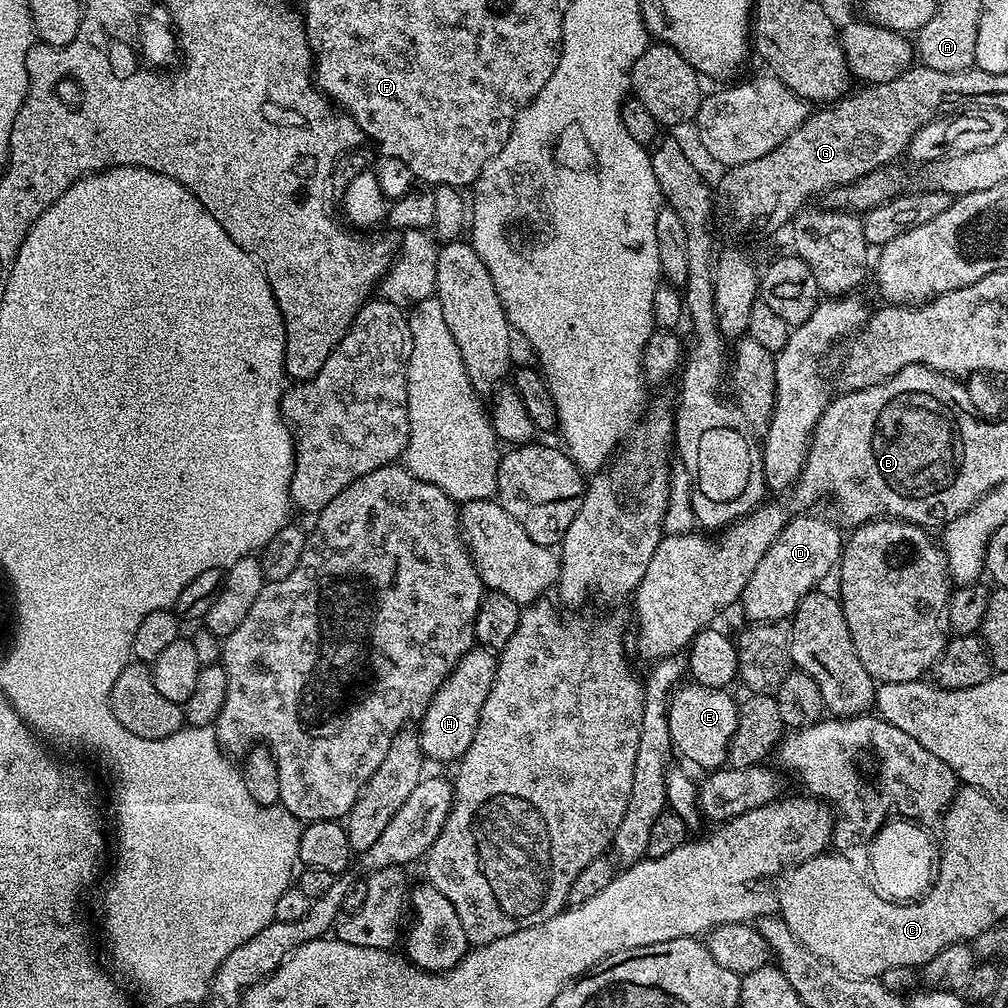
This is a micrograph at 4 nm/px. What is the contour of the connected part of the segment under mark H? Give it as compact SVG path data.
M476 646L465 656L461 656L458 663L452 667L452 672L428 703L428 709L424 711L418 724L421 750L429 761L432 759L456 762L466 754L474 738L478 718L482 714L486 694L490 694L490 686L494 682L496 661L497 657L489 649Z

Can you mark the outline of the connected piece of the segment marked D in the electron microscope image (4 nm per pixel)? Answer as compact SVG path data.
M796 516L788 521L788 527L777 536L766 550L758 570L750 574L744 592L738 601L744 607L747 618L754 624L769 624L772 620L787 620L800 607L802 598L817 587L828 571L837 567L842 551L840 532L824 516Z

